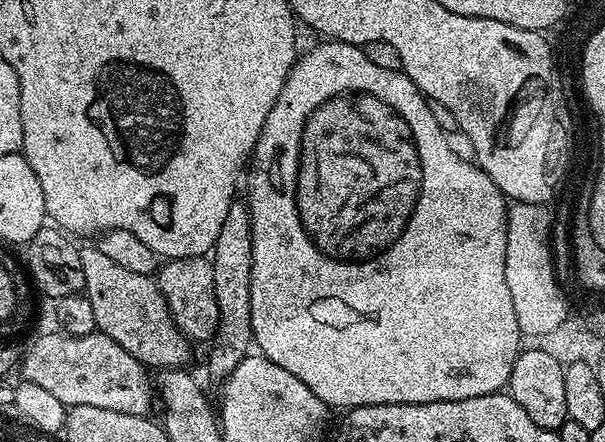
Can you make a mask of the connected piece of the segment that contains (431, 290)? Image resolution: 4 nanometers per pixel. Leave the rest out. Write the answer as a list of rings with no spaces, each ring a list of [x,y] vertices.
[[[341,40],[320,42],[317,48],[297,59],[296,65],[290,70],[286,78],[286,86],[282,86],[282,94],[278,94],[278,102],[274,110],[270,110],[270,118],[266,118],[266,126],[262,126],[262,134],[252,151],[250,171],[246,176],[246,188],[252,193],[246,197],[248,213],[252,219],[252,273],[250,274],[250,314],[252,315],[252,339],[259,355],[265,356],[270,362],[282,366],[282,370],[290,370],[298,382],[306,382],[318,398],[328,405],[329,409],[347,410],[362,406],[378,406],[379,404],[425,404],[426,402],[446,402],[447,400],[465,400],[489,396],[491,392],[499,392],[507,385],[510,370],[514,370],[516,355],[522,351],[522,333],[519,328],[514,301],[510,296],[510,289],[506,282],[506,244],[507,244],[507,216],[509,205],[506,198],[494,186],[492,179],[487,176],[473,161],[463,160],[454,154],[447,145],[445,132],[434,122],[434,114],[430,114],[430,103],[420,87],[403,71],[382,70],[364,56],[363,47],[359,44],[344,44]]]

